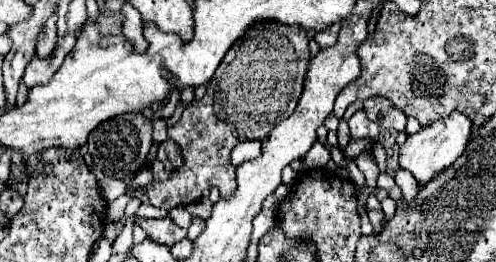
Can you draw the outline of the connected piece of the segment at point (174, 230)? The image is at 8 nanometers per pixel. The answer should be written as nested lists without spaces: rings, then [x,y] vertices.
[[[136,218],[136,224],[144,228],[150,240],[166,246],[174,246],[182,238],[186,238],[186,230],[178,228],[170,218],[158,218],[158,220],[140,220]]]

